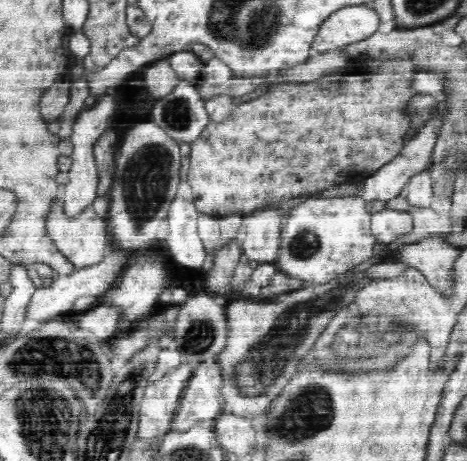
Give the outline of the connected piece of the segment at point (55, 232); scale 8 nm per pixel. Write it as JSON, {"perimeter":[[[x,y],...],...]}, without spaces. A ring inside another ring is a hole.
{"perimeter":[[[54,199],[53,204],[49,206],[49,214],[46,216],[46,230],[51,240],[55,243],[55,246],[61,251],[61,254],[64,254],[77,269],[99,264],[108,252],[107,220],[106,218],[99,218],[92,206],[85,206],[85,210],[82,210],[79,214],[75,214],[73,217],[69,217],[67,214],[64,214],[63,202],[59,204]]]}

